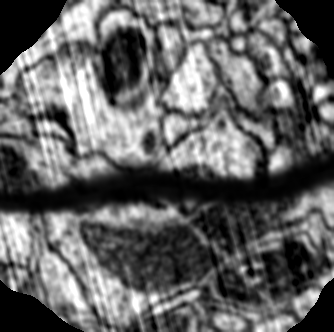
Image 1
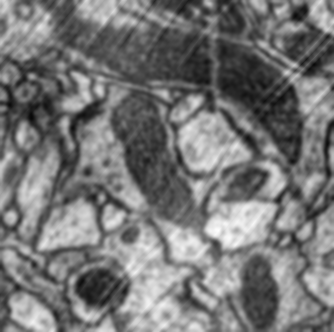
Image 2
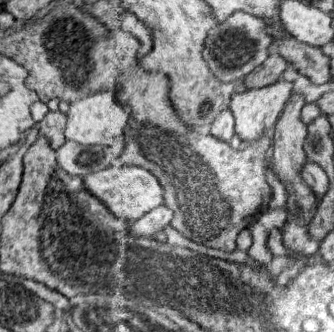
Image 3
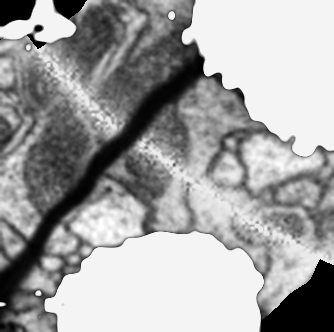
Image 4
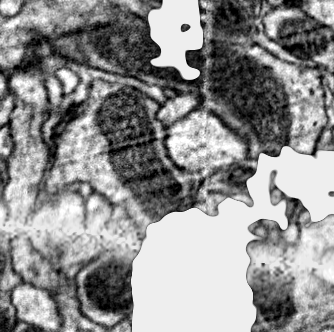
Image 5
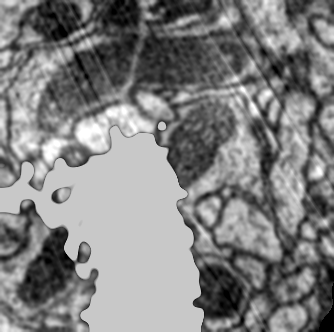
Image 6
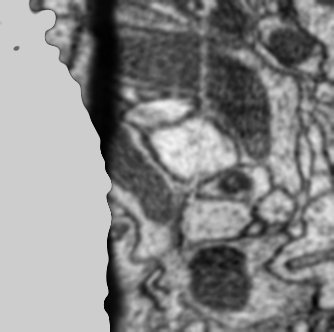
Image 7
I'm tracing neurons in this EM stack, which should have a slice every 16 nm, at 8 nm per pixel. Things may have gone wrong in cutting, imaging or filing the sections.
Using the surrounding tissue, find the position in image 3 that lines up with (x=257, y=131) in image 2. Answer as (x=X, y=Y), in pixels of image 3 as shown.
(x=83, y=198)

